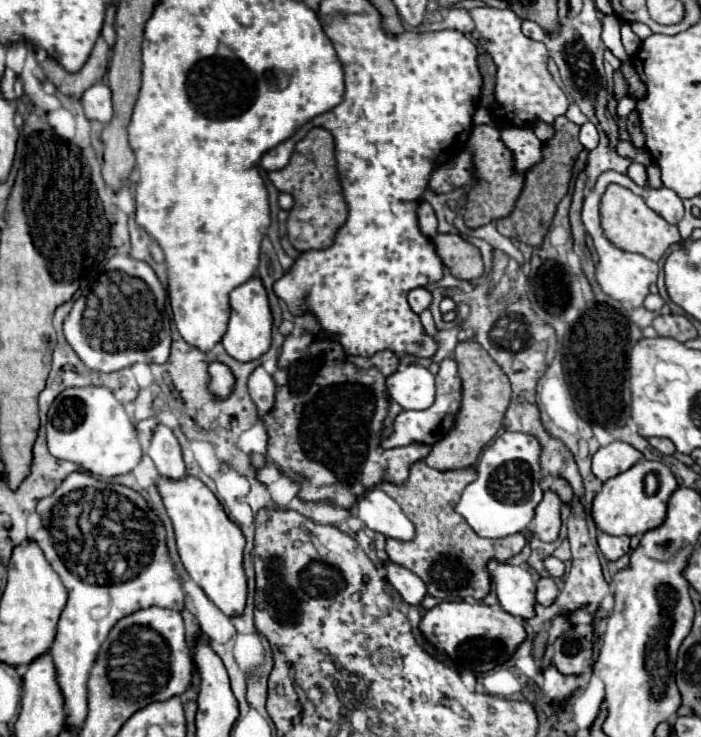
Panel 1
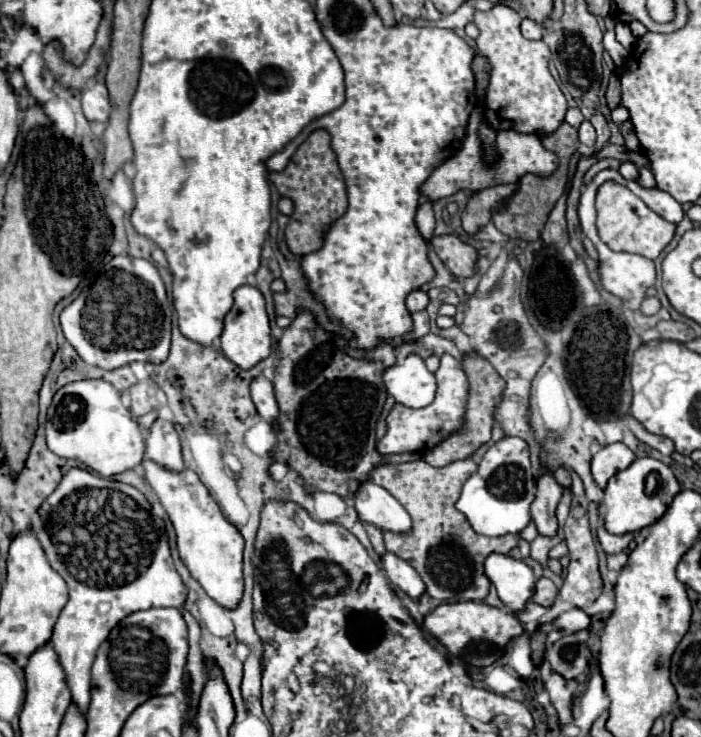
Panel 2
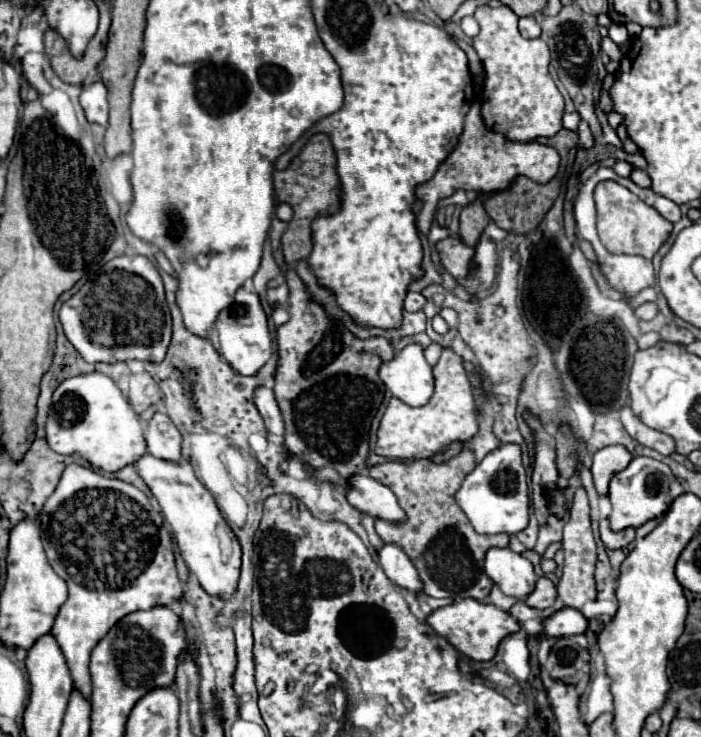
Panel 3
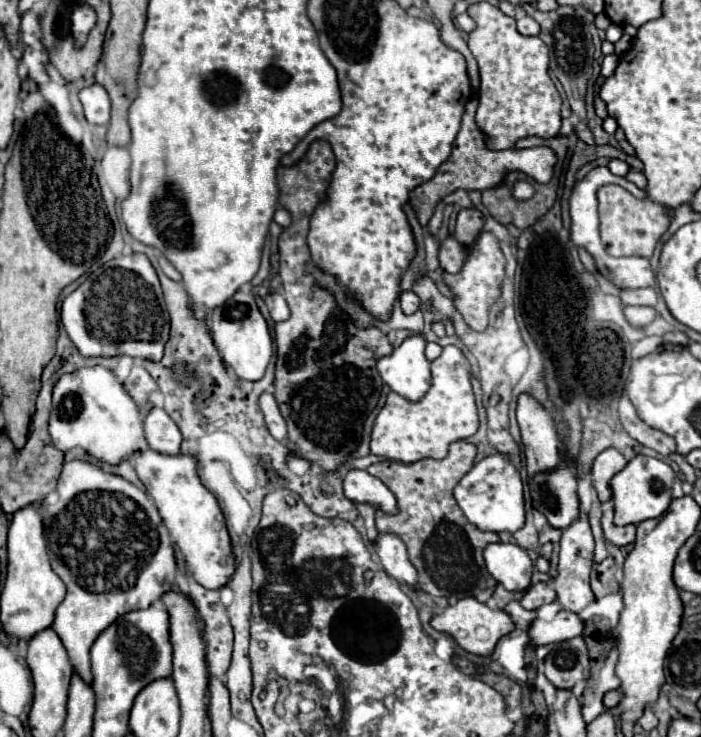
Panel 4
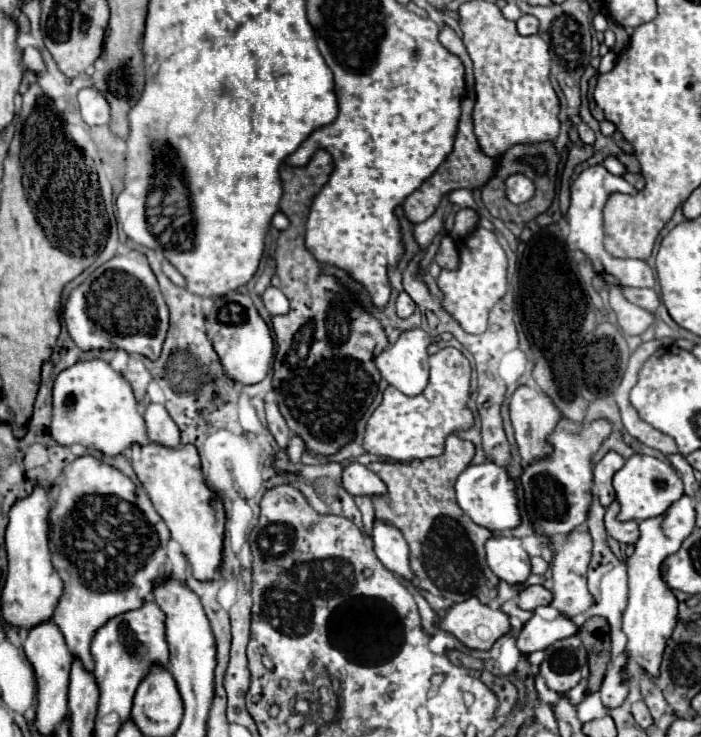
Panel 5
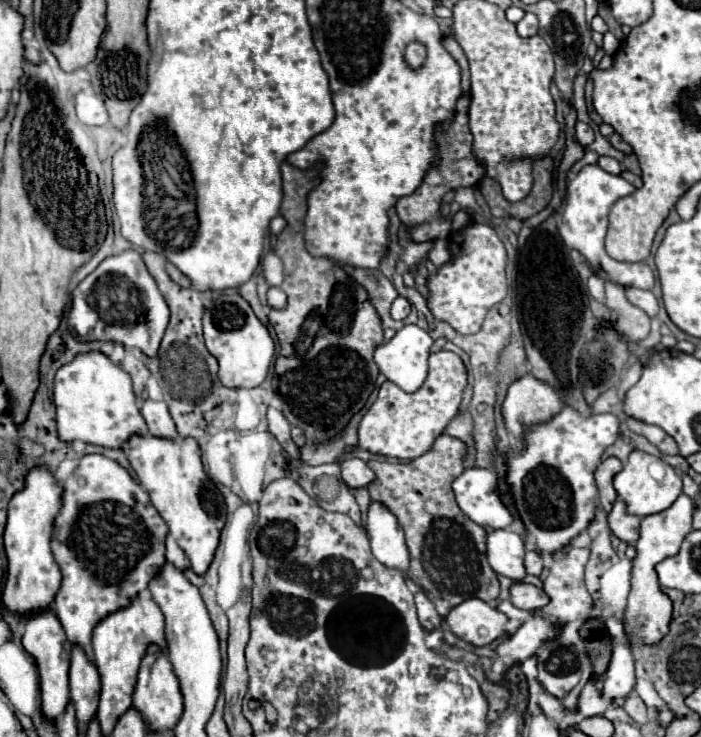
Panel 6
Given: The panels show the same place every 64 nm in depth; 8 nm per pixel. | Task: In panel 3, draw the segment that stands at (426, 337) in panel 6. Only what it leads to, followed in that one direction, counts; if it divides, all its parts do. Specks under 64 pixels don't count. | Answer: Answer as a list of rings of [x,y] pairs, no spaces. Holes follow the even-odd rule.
[[[418,344],[406,346],[398,356],[394,356],[394,360],[390,362],[382,362],[380,366],[380,378],[386,384],[386,388],[400,398],[404,404],[408,406],[424,406],[432,394],[434,394],[434,376],[432,376],[432,368],[426,364],[424,360],[424,350]]]

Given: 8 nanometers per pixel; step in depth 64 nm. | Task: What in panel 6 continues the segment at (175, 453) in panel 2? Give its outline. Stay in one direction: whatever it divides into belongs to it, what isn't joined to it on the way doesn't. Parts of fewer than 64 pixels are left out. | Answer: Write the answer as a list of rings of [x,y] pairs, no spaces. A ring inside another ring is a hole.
[[[146,400],[142,404],[142,416],[144,416],[144,420],[146,420],[148,430],[150,430],[152,436],[156,436],[156,438],[168,438],[168,440],[178,438],[174,420],[170,418],[168,406],[164,402]]]

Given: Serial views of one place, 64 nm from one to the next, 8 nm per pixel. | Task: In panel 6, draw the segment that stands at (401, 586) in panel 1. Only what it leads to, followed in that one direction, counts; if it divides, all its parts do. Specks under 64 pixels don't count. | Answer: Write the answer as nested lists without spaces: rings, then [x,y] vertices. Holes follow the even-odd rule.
[[[372,502],[366,524],[374,556],[388,568],[408,572],[408,548],[396,518],[380,504]]]

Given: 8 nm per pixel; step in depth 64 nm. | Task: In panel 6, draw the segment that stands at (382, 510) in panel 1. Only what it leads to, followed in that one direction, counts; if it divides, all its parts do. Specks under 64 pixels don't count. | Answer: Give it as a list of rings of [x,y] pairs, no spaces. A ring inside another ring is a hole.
[[[348,458],[340,464],[342,468],[342,480],[348,488],[368,488],[374,480],[376,480],[376,474],[368,468],[368,464],[364,460],[358,460],[358,458]]]

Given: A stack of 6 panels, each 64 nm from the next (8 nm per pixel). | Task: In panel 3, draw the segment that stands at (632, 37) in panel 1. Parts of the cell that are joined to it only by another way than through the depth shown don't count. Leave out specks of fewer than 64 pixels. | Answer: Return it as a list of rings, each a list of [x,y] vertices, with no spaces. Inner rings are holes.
[[[612,22],[612,26],[608,28],[608,36],[616,42],[616,44],[628,44],[630,42],[630,36],[628,36],[628,30],[624,24],[618,24],[618,22]]]

